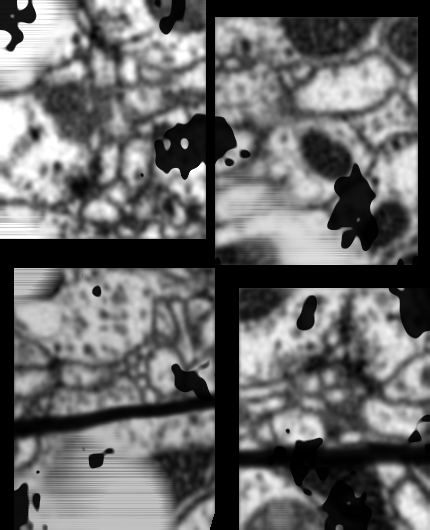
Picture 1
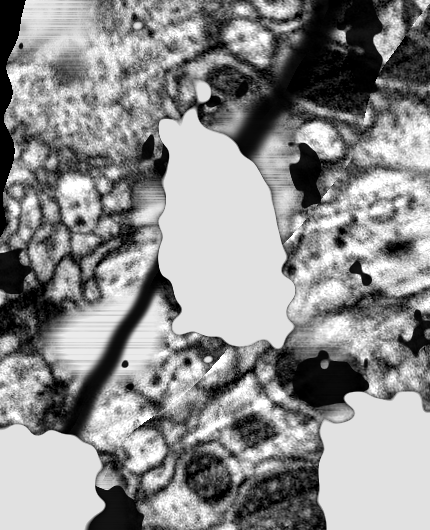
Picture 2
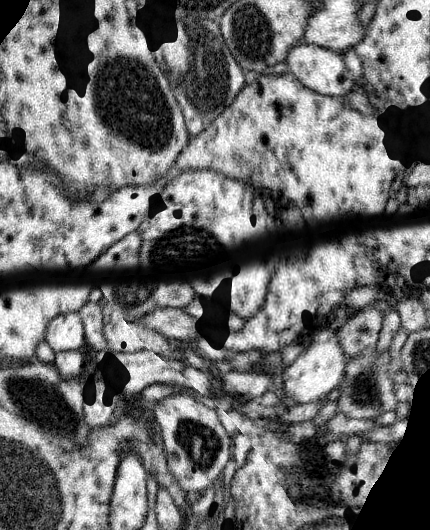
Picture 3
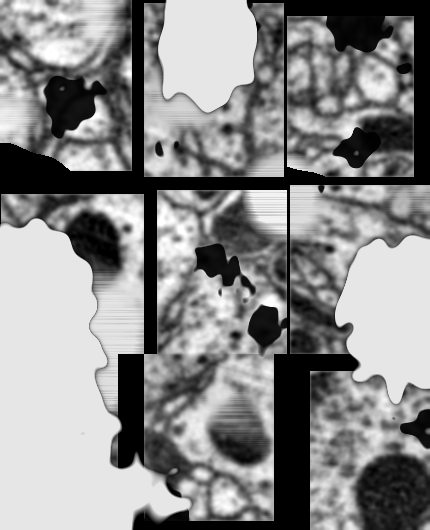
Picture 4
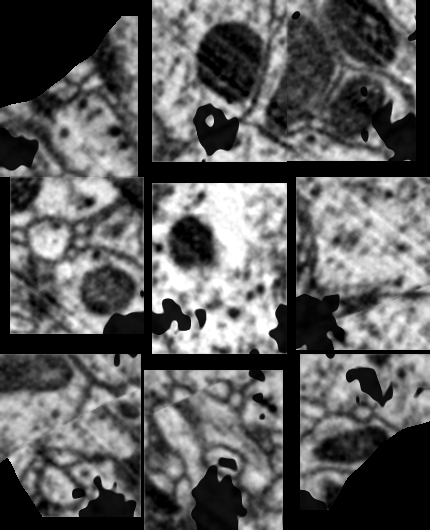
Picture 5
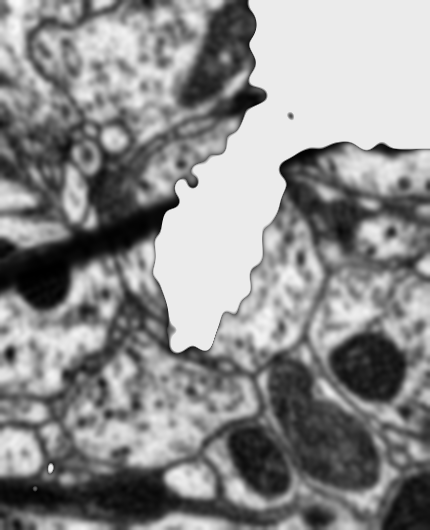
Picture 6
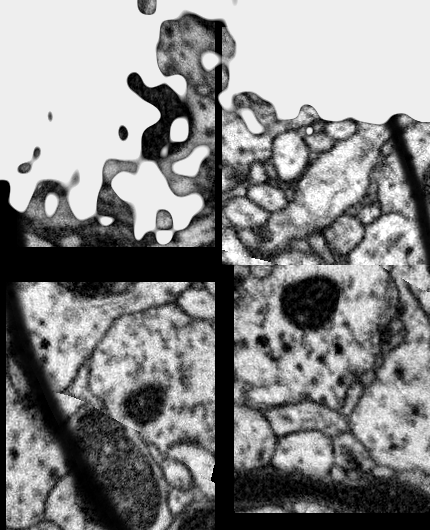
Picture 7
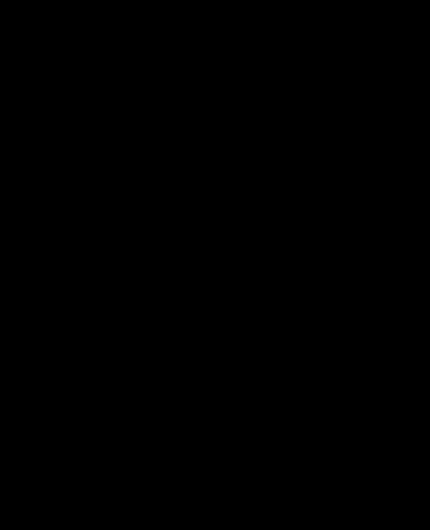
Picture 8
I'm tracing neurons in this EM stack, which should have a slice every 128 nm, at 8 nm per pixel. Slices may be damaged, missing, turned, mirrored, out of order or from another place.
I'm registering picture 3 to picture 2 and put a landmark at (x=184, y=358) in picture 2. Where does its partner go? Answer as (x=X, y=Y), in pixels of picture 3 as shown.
(x=241, y=196)

